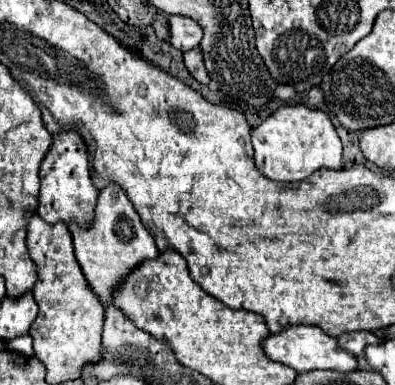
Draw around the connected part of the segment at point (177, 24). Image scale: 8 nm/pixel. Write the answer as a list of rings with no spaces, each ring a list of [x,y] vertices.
[[[168,16],[170,44],[178,50],[192,50],[202,40],[202,28],[196,20],[186,16]]]

